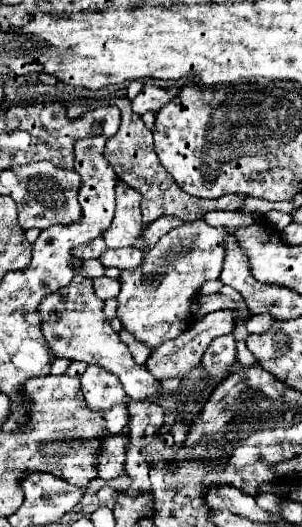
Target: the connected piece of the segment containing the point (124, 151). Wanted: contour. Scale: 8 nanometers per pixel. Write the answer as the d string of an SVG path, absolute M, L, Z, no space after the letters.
M120 97L120 99L114 99L114 105L122 113L122 123L120 123L118 133L106 141L104 157L110 161L110 165L114 167L120 181L128 183L132 189L136 189L144 195L144 201L142 201L142 223L144 225L156 221L162 215L176 217L176 219L182 219L182 221L196 221L196 219L202 219L210 211L218 211L218 209L236 211L238 207L242 207L242 201L246 199L244 195L224 195L224 197L214 199L214 201L202 201L198 197L192 197L192 195L184 193L176 185L176 181L170 177L170 173L160 165L160 161L154 153L152 131L144 125L140 115L136 115L130 109L130 101L126 97Z

